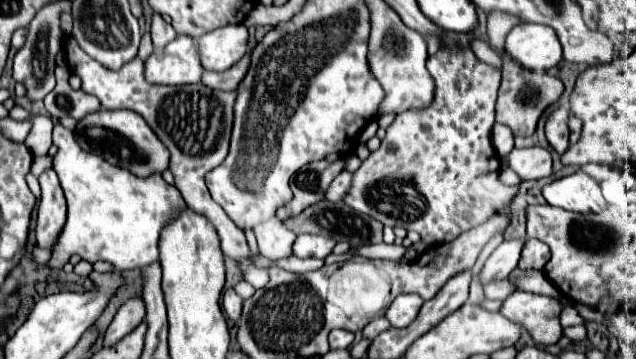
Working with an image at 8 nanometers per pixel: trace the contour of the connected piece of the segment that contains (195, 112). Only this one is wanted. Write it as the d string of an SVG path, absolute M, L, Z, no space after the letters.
M69 35L65 39L65 55L69 63L69 71L81 79L81 89L89 95L99 97L101 105L105 109L131 109L139 113L149 127L159 135L159 139L165 143L165 147L171 151L171 173L175 177L175 187L181 191L187 207L203 217L209 219L209 223L215 227L221 249L225 255L233 257L241 263L243 277L249 281L255 289L265 288L269 283L269 273L265 269L257 269L251 263L251 253L247 247L247 239L239 227L229 219L229 215L219 207L219 203L213 201L209 195L209 189L205 185L205 173L217 167L225 157L229 149L229 137L233 127L233 101L235 91L223 93L213 91L201 83L195 85L181 85L181 87L169 87L169 85L151 85L143 77L143 61L133 59L131 63L125 63L119 71L111 71L91 59Z

